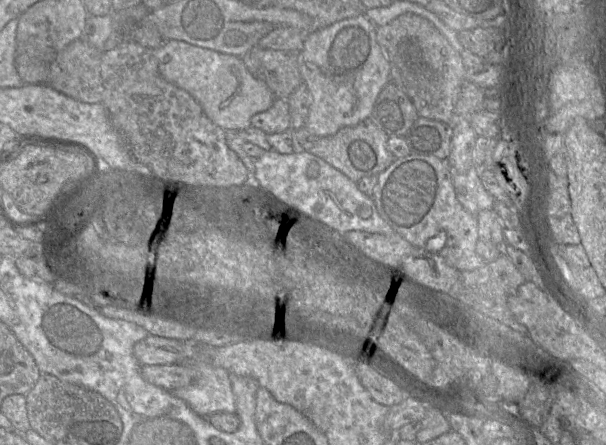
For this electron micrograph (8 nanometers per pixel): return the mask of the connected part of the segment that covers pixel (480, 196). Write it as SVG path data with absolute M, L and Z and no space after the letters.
M472 167L465 173L454 173L452 169L452 181L458 201L469 213L477 215L483 210L493 209L495 200L485 190L479 177L479 168Z

